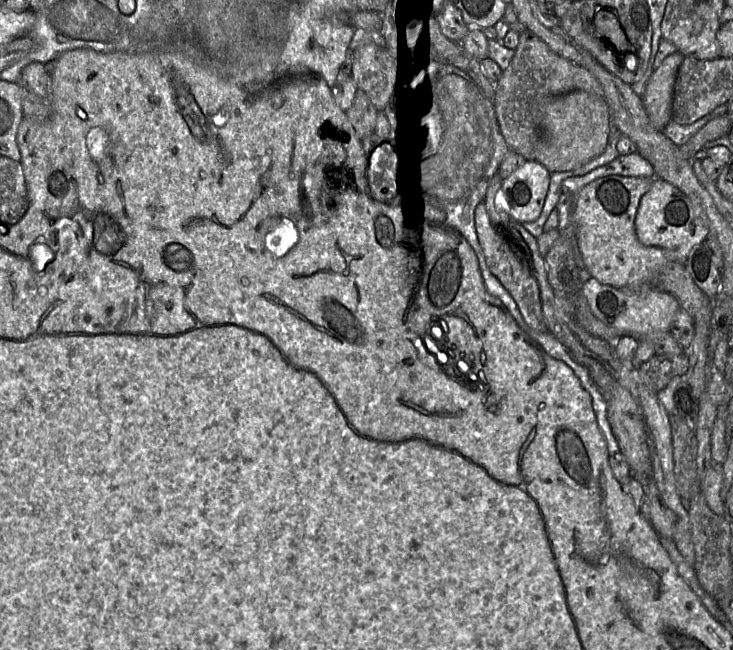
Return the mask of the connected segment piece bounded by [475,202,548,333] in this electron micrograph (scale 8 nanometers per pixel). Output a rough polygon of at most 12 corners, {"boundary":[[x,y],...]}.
{"boundary":[[484,202],[475,226],[489,270],[526,325],[548,332],[539,285]]}

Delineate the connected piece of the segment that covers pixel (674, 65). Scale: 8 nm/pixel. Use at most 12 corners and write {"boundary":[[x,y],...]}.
{"boundary":[[667,56],[641,100],[654,129],[672,120],[674,87],[685,56]]}

